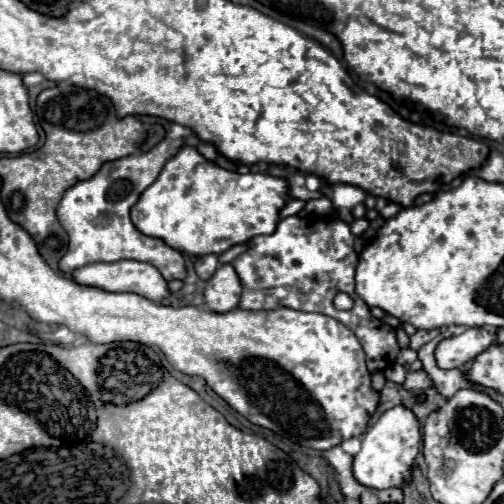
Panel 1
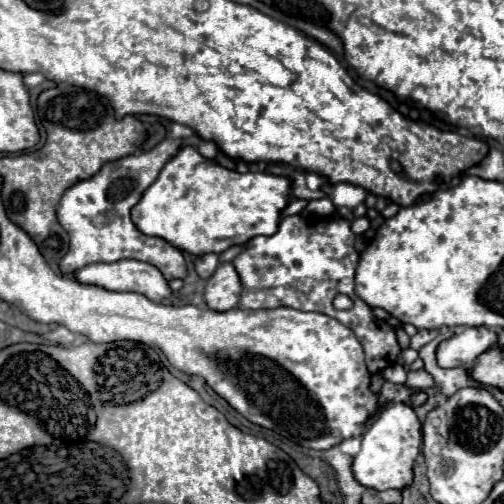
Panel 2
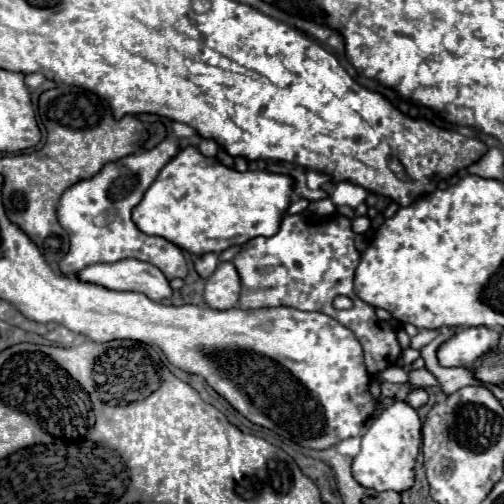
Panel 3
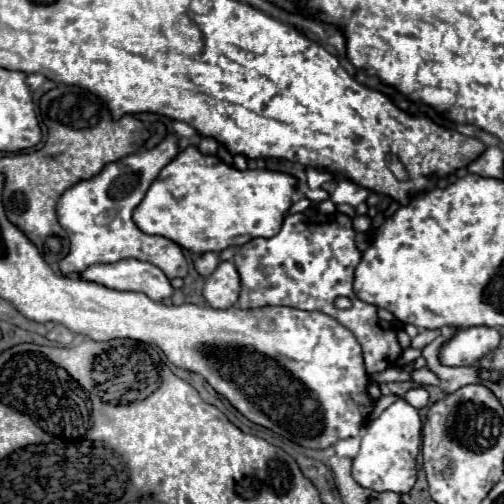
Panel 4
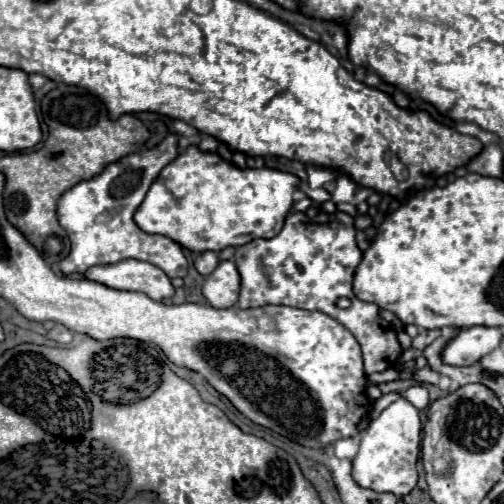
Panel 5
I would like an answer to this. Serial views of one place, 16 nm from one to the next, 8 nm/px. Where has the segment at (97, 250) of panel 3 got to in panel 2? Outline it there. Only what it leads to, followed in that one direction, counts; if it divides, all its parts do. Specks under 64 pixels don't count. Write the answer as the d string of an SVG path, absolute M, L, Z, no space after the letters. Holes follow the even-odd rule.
M164 138L148 152L130 154L116 162L104 164L98 174L74 184L64 192L58 204L58 222L70 236L70 250L60 260L62 274L74 274L76 270L96 262L118 262L124 258L134 258L154 264L166 280L186 278L186 262L182 252L158 236L142 234L130 220L130 210L140 202L146 188L156 180L164 164L176 156L178 150L178 138Z

